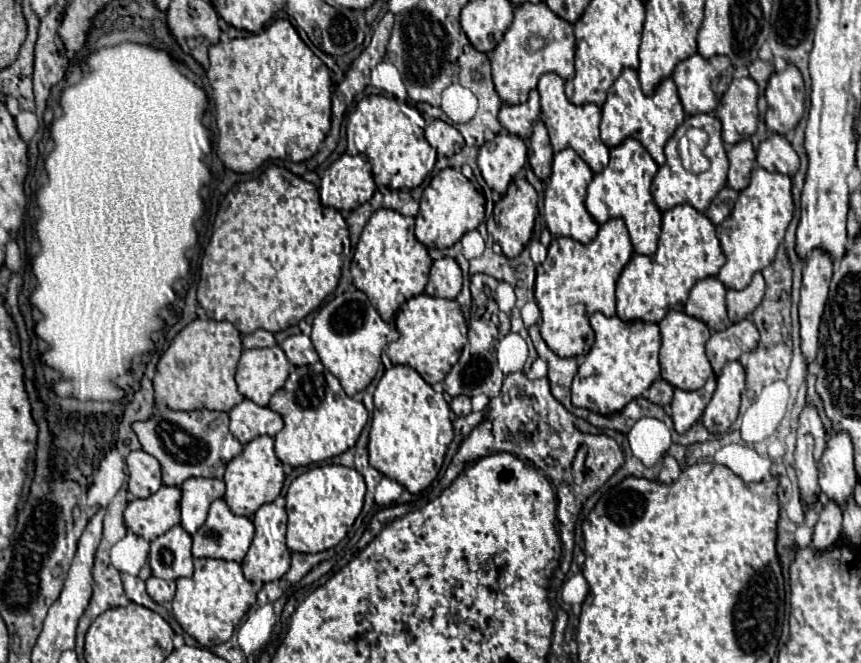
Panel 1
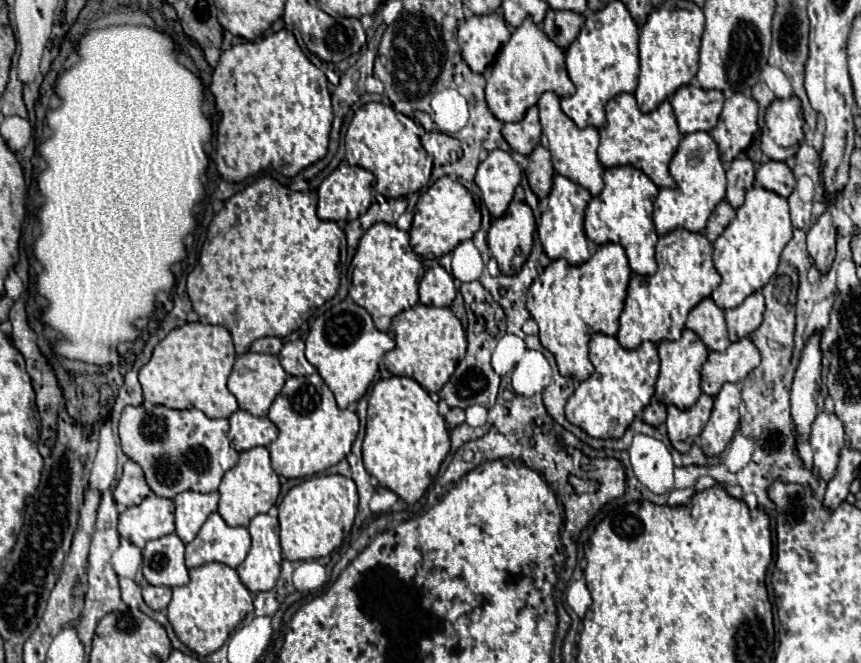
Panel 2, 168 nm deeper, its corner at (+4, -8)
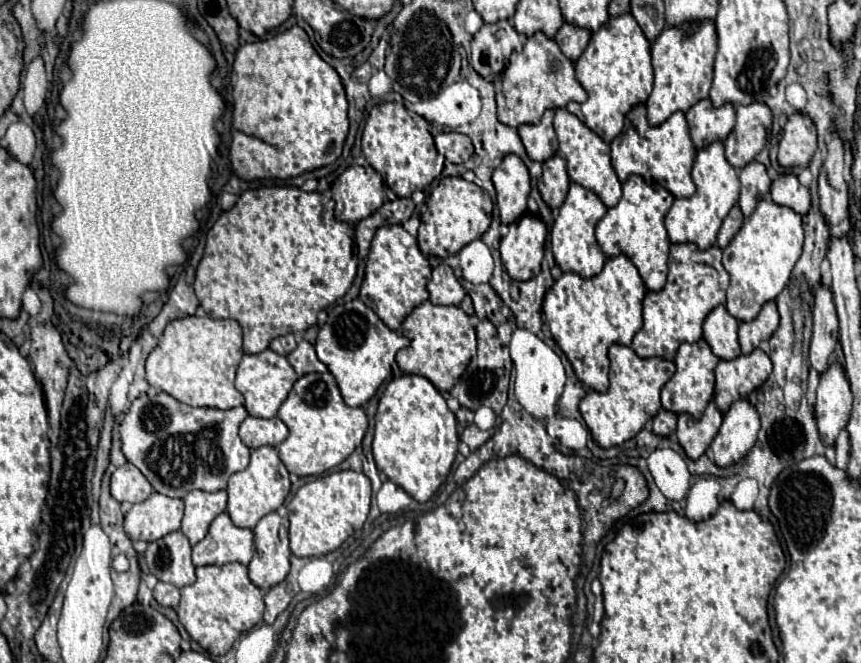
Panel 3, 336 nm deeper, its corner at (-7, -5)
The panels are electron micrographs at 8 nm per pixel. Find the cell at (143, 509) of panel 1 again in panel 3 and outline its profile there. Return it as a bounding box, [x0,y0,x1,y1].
[125,493,183,541]

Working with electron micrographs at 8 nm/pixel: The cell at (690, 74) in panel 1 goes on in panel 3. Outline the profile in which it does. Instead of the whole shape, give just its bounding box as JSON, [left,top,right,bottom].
[687,99,735,149]

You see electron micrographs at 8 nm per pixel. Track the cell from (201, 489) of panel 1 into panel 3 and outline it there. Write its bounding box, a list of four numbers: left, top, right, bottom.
[181,491,227,543]

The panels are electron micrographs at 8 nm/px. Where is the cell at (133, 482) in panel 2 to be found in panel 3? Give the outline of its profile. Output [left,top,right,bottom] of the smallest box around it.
[111,463,153,503]

